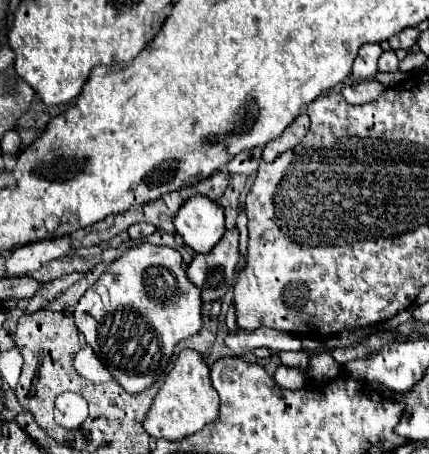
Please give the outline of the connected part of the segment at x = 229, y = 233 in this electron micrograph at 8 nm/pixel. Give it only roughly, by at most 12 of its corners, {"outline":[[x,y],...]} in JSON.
{"outline":[[227,229],[187,277],[203,301],[229,289],[239,265],[239,229]]}

